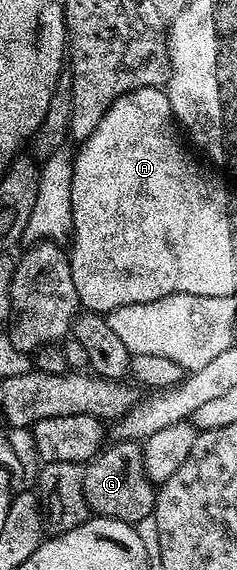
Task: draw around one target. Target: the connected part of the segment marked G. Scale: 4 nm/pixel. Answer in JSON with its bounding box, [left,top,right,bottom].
[84,439,156,526]

